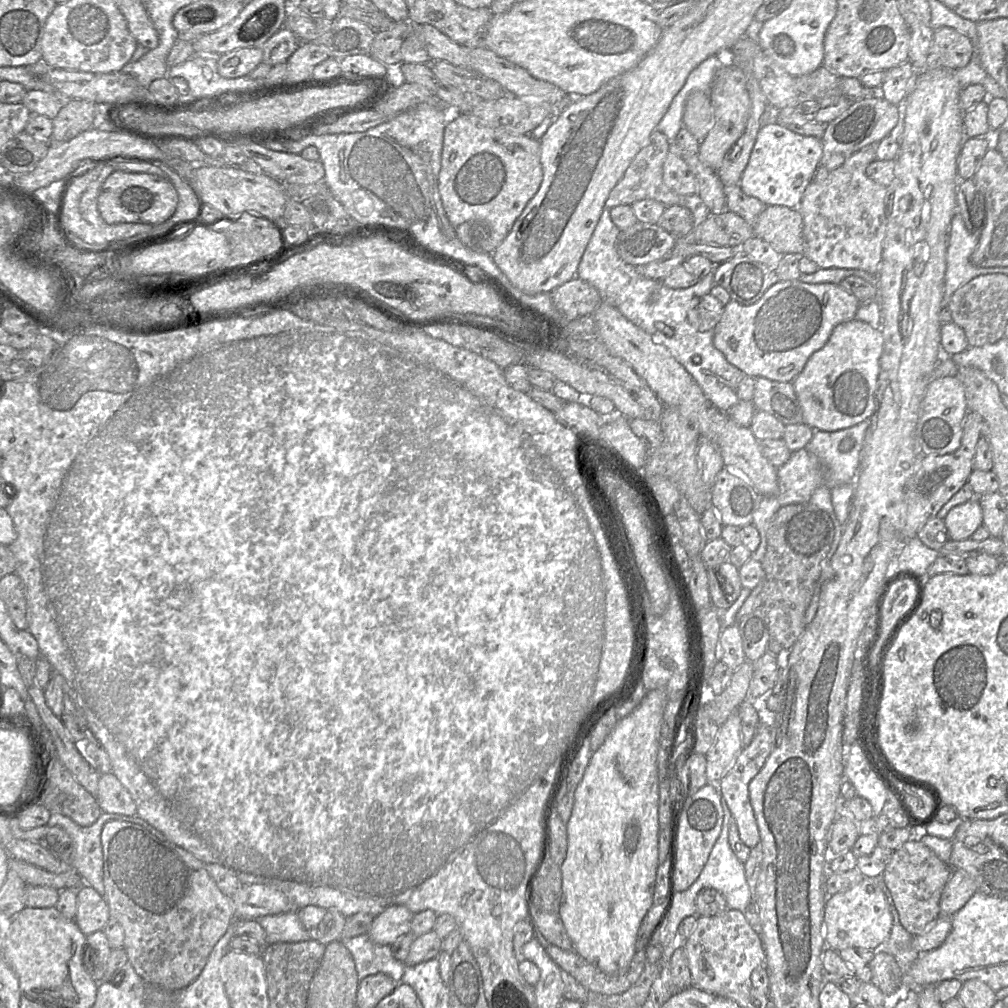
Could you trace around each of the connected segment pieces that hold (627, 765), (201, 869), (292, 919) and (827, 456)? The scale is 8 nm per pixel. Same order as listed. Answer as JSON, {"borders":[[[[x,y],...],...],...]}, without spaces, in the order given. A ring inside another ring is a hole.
{"borders":[[[[663,690],[648,691],[638,707],[618,721],[604,743],[593,753],[575,791],[574,805],[567,823],[567,853],[561,866],[559,915],[574,951],[608,975],[624,972],[635,954],[638,929],[652,905],[657,865],[665,854],[657,849],[657,754],[667,701]]],[[[113,820],[107,822],[101,832],[103,850],[103,882],[105,893],[103,898],[108,904],[110,917],[116,919],[124,931],[124,950],[135,972],[146,983],[168,991],[179,991],[190,985],[203,970],[209,954],[215,944],[227,931],[227,928],[235,920],[235,906],[231,896],[224,894],[216,885],[207,871],[206,864],[197,859],[190,852],[177,846],[157,829],[145,827],[125,820]]],[[[297,911],[265,915],[256,920],[266,932],[266,945],[311,940],[311,936],[301,923]]],[[[865,419],[857,425],[837,431],[815,430],[812,439],[807,447],[805,447],[819,459],[824,469],[825,484],[831,488],[832,505],[836,517],[841,524],[846,524],[850,514],[851,503],[854,496],[854,480],[859,471],[861,452],[869,425],[870,419]],[[846,437],[854,439],[855,444],[851,451],[841,452],[839,446],[841,441]]]]}

